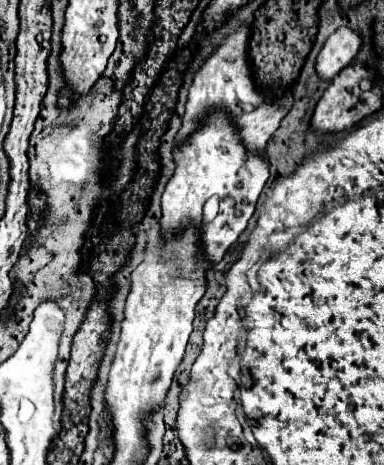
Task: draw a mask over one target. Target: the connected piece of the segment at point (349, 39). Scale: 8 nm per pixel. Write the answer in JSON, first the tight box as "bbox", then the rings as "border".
{"bbox":[317,27,361,79],"border":[[[353,27],[337,29],[323,45],[317,57],[317,75],[321,79],[333,79],[343,67],[347,67],[361,49],[361,33]]]}

